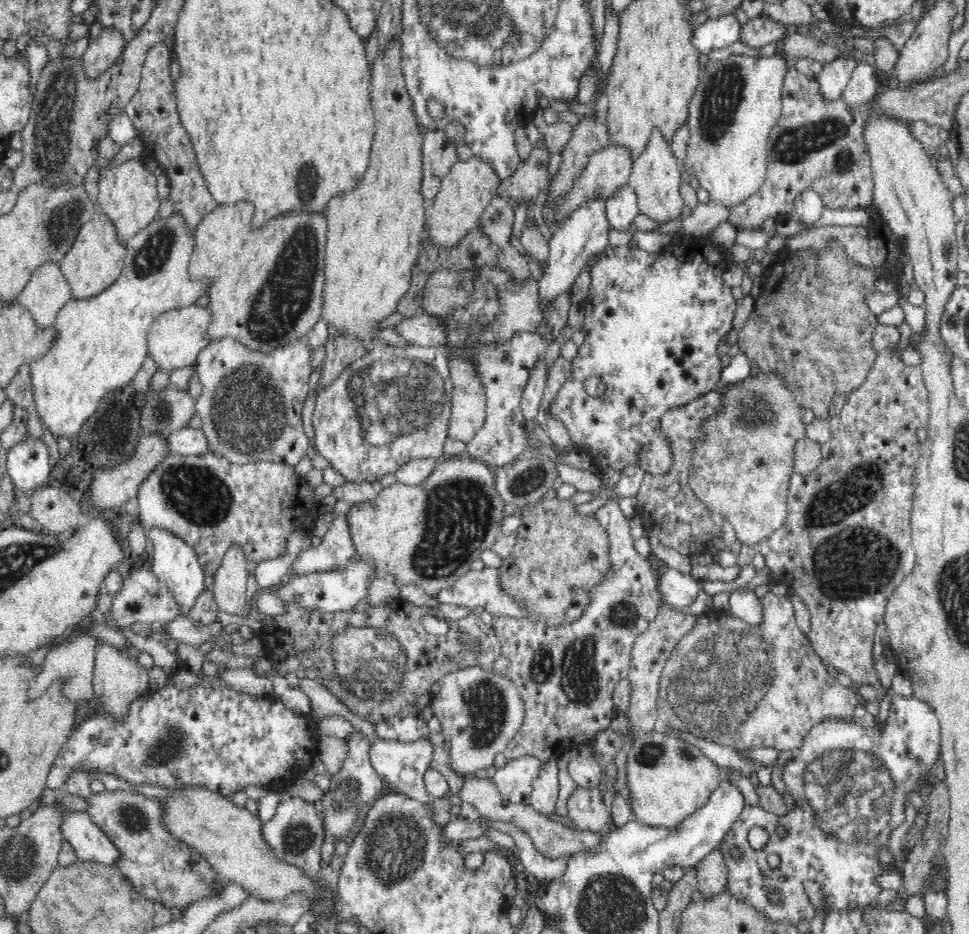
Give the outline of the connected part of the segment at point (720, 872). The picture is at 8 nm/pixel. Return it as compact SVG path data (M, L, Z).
M717 847L696 868L697 897L702 897L702 901L712 901L725 892L729 873Z

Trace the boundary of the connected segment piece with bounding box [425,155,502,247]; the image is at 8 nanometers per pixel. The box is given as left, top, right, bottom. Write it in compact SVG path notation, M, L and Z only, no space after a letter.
M472 155L466 162L456 161L450 172L442 181L439 194L428 208L426 214L425 232L438 245L455 245L477 224L480 213L490 204L492 198L498 194L502 178L496 167L478 155Z

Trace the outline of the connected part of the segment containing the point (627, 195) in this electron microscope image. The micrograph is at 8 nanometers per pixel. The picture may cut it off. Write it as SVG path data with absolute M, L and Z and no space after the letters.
M629 182L620 185L606 200L606 215L610 219L610 230L626 232L639 213L638 198Z

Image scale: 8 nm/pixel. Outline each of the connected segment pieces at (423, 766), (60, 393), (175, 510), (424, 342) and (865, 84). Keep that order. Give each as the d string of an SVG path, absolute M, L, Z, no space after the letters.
M377 738L371 741L371 745L368 747L368 762L376 771L378 778L385 784L386 791L398 792L412 800L424 802L428 810L432 809L435 798L428 794L423 781L423 774L429 768L432 758L433 748L428 738L422 738L418 742L400 742Z
M174 210L164 218L154 217L152 222L128 237L123 269L110 286L104 287L98 294L68 299L64 303L56 318L55 326L60 334L54 346L30 364L40 424L50 430L55 439L74 438L106 392L114 388L130 388L136 371L148 353L148 328L160 313L194 304L206 290L211 290L212 279L193 279L188 272L189 259L194 250L194 234L182 211Z
M207 452L202 455L194 456L182 456L182 455L172 455L168 454L164 457L164 460L144 478L137 488L136 500L138 500L138 510L140 524L147 530L149 528L167 528L171 532L175 532L177 536L180 536L194 551L197 552L198 561L202 565L204 574L208 576L213 576L213 572L217 569L220 564L221 558L224 556L226 547L230 546L232 542L237 542L242 546L242 549L246 551L248 560L252 562L258 562L259 560L275 557L279 555L286 546L286 538L292 530L301 527L304 523L311 524L316 516L321 513L321 502L312 496L312 490L310 486L306 484L304 480L304 486L302 482L298 479L295 474L295 468L284 465L283 463L274 463L269 461L262 461L260 464L251 463L248 465L238 465L230 462L225 456L220 456L216 453Z
M420 312L403 319L395 326L395 333L406 345L441 347L445 344L445 330L440 320Z
M858 64L843 92L843 103L848 112L860 110L878 94L878 79L875 70L868 65Z

